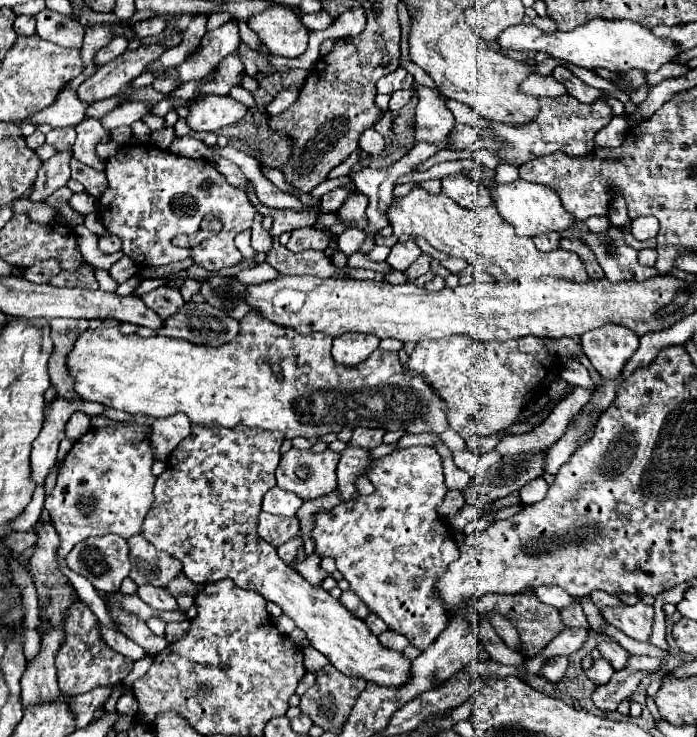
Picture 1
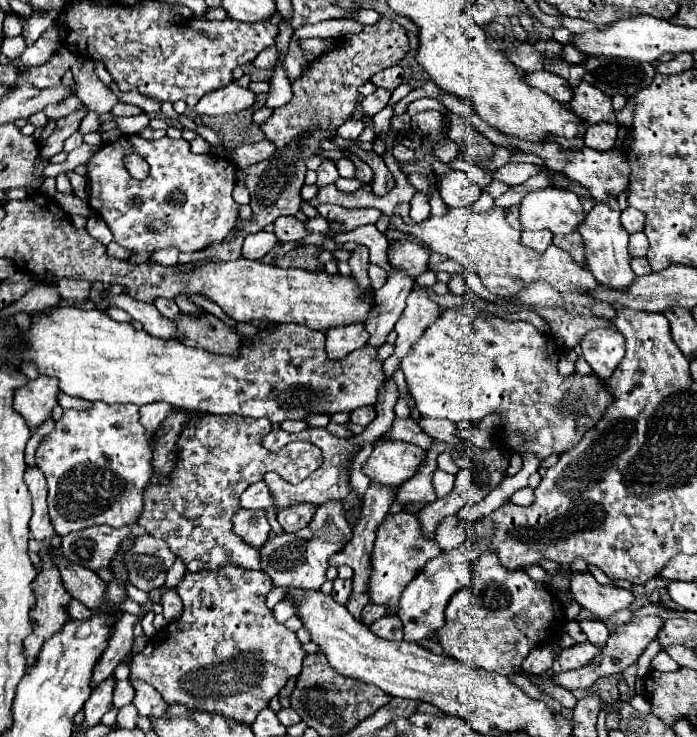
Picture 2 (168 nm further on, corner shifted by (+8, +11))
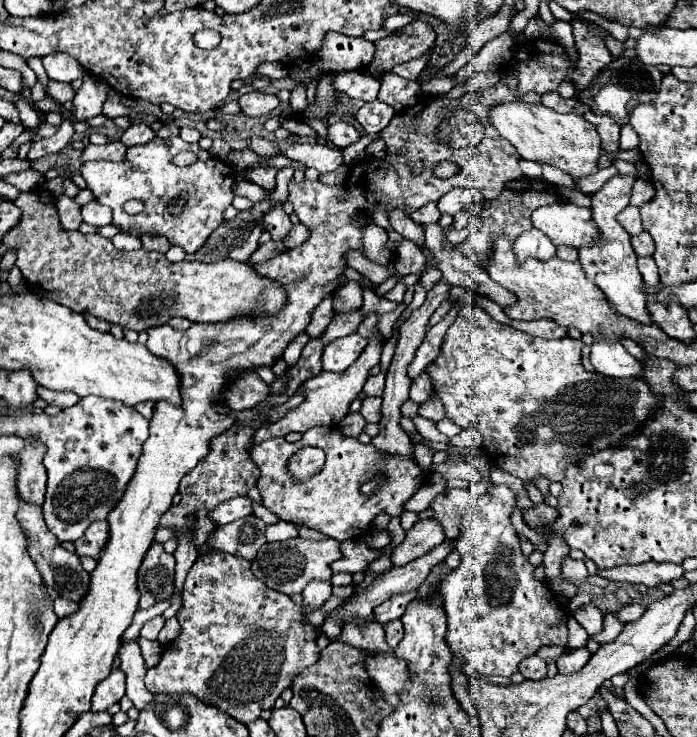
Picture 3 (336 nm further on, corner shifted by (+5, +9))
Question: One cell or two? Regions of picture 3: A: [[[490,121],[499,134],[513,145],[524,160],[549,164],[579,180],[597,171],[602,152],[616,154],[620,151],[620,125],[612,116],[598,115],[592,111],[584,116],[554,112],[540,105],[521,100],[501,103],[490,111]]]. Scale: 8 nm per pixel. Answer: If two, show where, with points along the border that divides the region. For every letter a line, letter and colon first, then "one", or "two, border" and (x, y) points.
A: two, border (584, 116), (598, 134), (602, 151)

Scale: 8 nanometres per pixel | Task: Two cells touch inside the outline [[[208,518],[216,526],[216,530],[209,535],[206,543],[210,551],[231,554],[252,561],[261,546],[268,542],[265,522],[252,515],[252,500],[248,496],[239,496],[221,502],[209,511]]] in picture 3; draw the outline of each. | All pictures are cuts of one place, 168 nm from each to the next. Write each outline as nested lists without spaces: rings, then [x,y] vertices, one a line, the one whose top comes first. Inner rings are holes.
[[[239,496],[214,506],[209,511],[208,518],[216,528],[220,528],[250,515],[252,515],[252,500],[248,496]]]
[[[253,515],[239,518],[226,526],[216,528],[209,535],[206,545],[210,551],[231,554],[252,561],[261,546],[268,542],[265,527],[265,522]]]

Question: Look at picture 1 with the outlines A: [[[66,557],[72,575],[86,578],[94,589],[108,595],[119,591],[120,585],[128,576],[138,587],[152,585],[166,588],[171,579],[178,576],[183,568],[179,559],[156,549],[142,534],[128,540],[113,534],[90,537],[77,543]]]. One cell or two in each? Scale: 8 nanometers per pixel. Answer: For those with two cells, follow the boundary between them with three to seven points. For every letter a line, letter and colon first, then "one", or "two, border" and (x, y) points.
A: two, border (127, 540), (130, 562), (129, 575)

